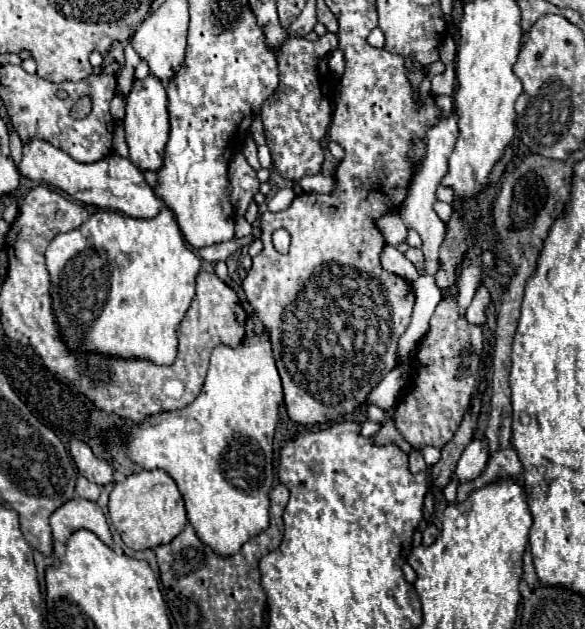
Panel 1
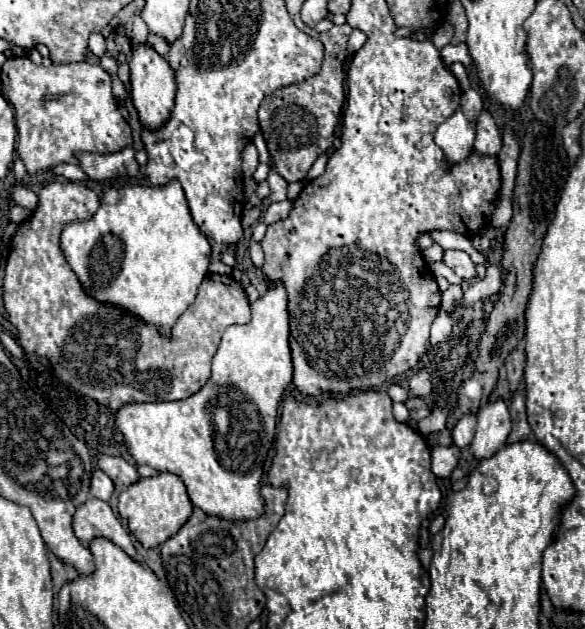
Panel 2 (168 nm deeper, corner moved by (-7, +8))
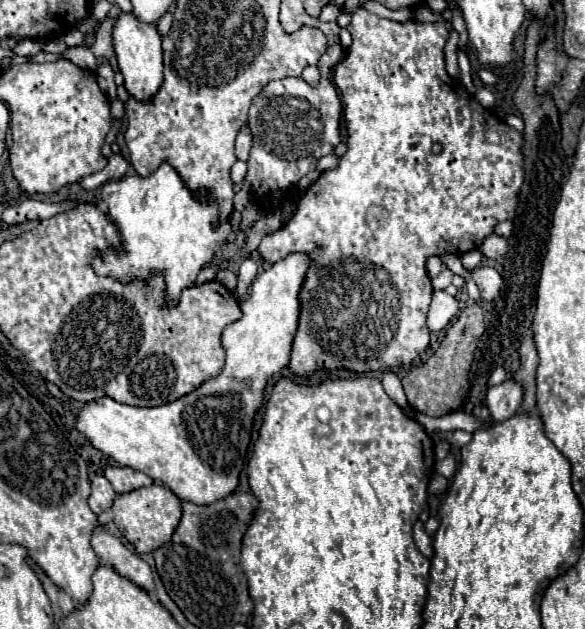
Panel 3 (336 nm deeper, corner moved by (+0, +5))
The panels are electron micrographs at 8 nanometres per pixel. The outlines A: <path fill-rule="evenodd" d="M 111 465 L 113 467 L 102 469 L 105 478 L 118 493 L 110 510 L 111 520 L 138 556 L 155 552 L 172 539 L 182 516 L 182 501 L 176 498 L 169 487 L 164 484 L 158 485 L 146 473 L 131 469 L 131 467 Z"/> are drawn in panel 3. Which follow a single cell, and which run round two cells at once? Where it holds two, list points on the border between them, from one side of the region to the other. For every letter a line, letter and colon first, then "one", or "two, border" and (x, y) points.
A: two, border (154, 482), (148, 486), (141, 486), (118, 494)

